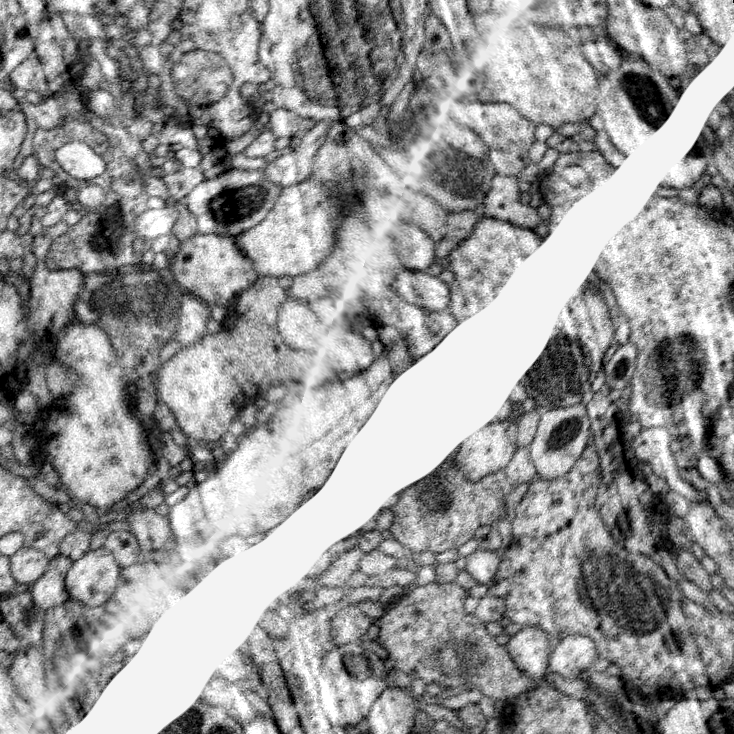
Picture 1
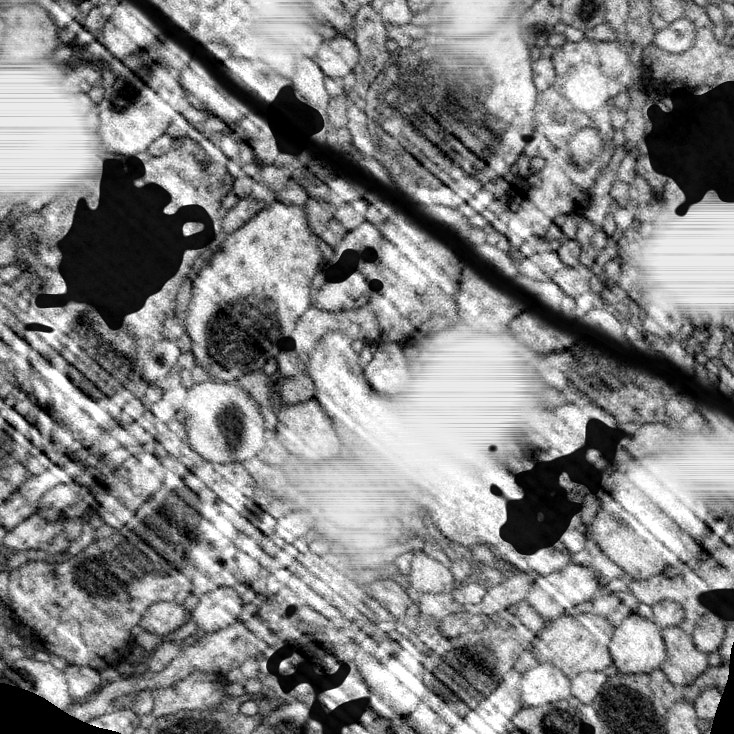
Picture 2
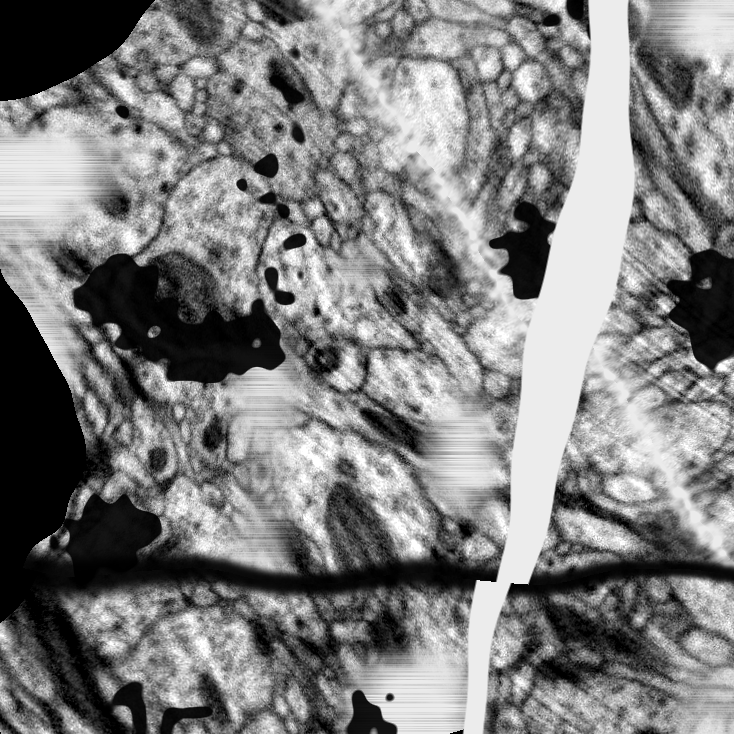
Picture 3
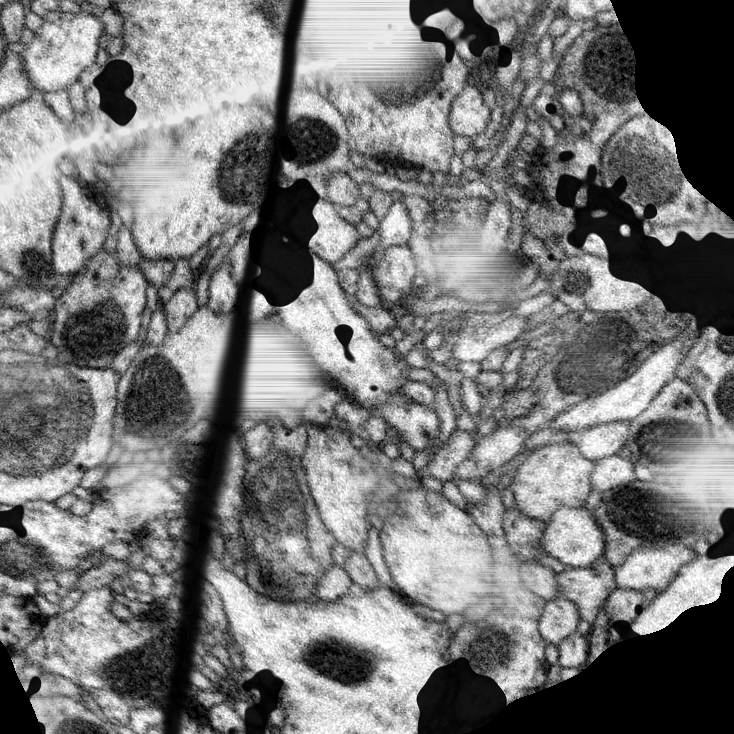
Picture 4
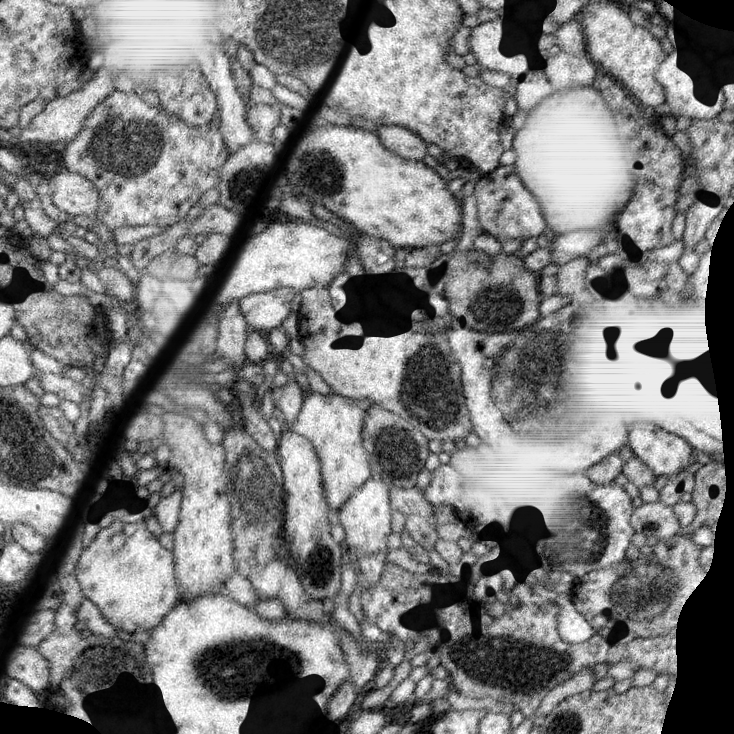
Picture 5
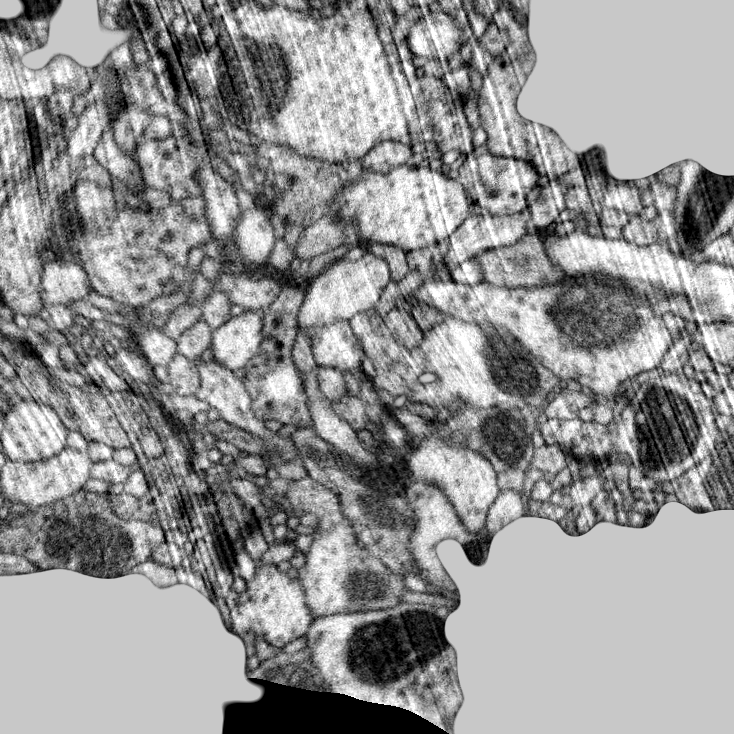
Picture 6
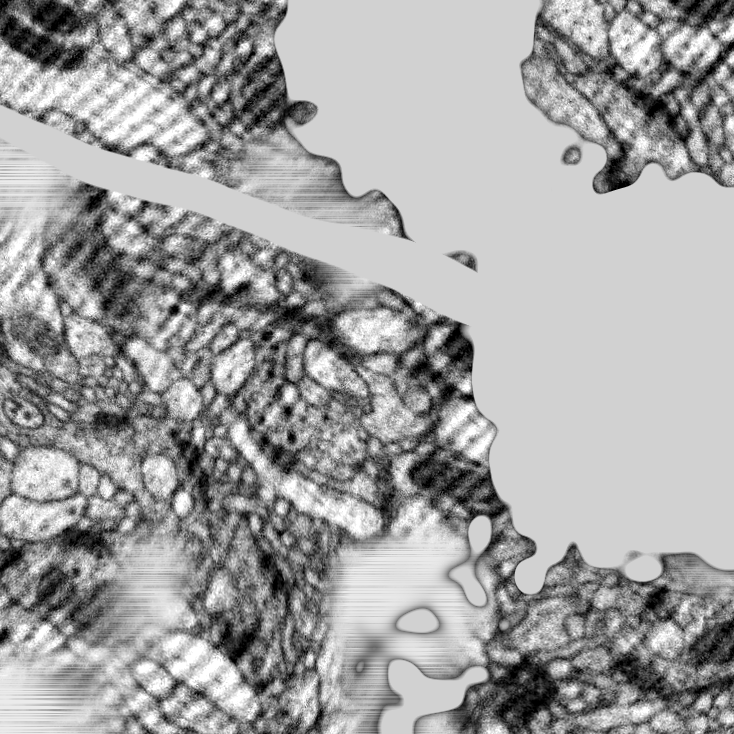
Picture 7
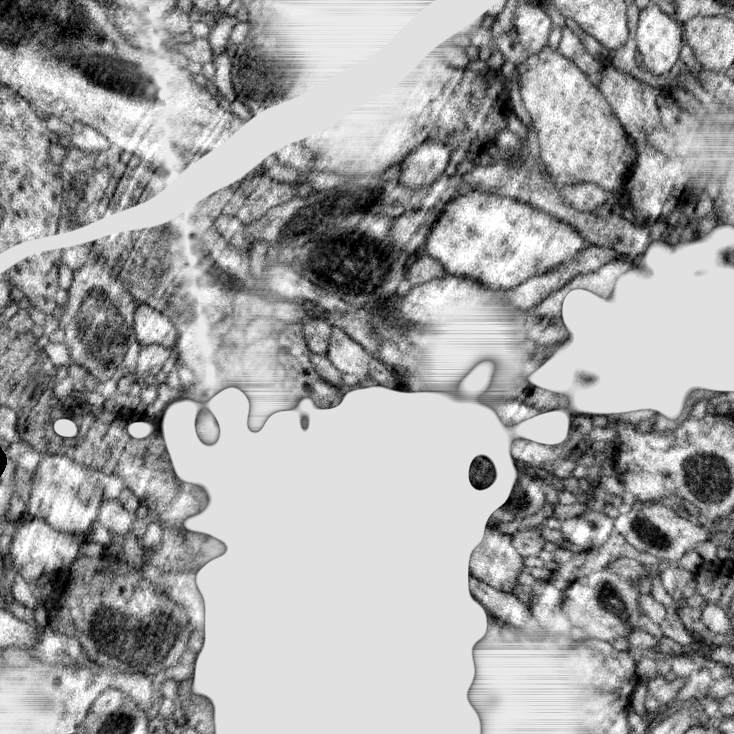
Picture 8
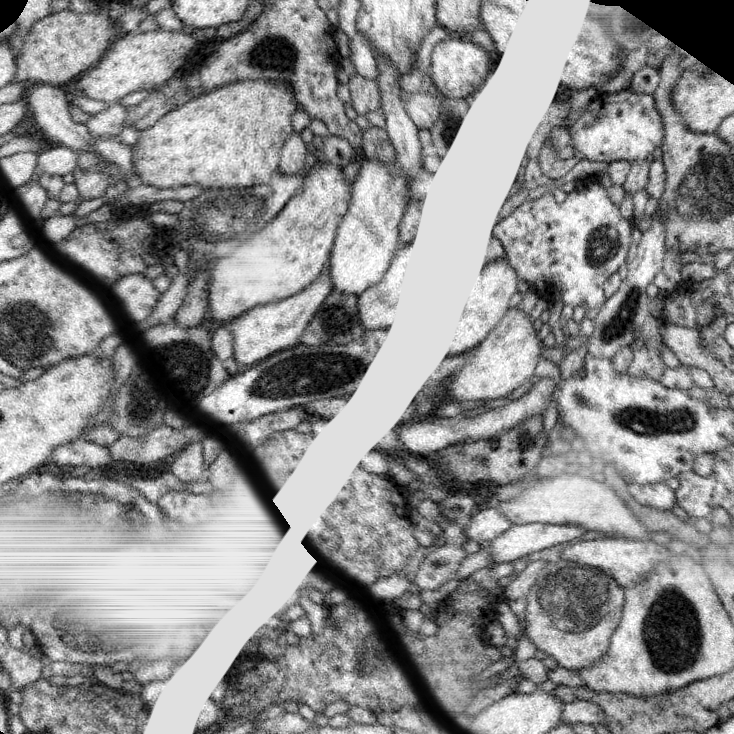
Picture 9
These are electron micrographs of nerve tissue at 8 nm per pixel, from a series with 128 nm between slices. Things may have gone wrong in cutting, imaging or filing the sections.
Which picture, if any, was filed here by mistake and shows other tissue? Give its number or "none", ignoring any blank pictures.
3

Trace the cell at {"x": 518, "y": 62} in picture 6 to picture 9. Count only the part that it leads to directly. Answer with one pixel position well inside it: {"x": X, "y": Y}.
{"x": 234, "y": 133}

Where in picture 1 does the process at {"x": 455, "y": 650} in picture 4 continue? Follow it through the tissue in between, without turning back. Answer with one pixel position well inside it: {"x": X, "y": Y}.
{"x": 0, "y": 504}

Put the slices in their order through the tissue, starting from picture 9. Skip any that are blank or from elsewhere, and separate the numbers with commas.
9, 8, 7, 6, 5, 4, 2, 1

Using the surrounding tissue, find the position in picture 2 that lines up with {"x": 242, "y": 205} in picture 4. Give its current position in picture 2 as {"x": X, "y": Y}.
{"x": 281, "y": 320}

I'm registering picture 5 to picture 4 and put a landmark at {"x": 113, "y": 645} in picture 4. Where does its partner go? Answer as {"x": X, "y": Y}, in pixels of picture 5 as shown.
{"x": 528, "y": 637}

